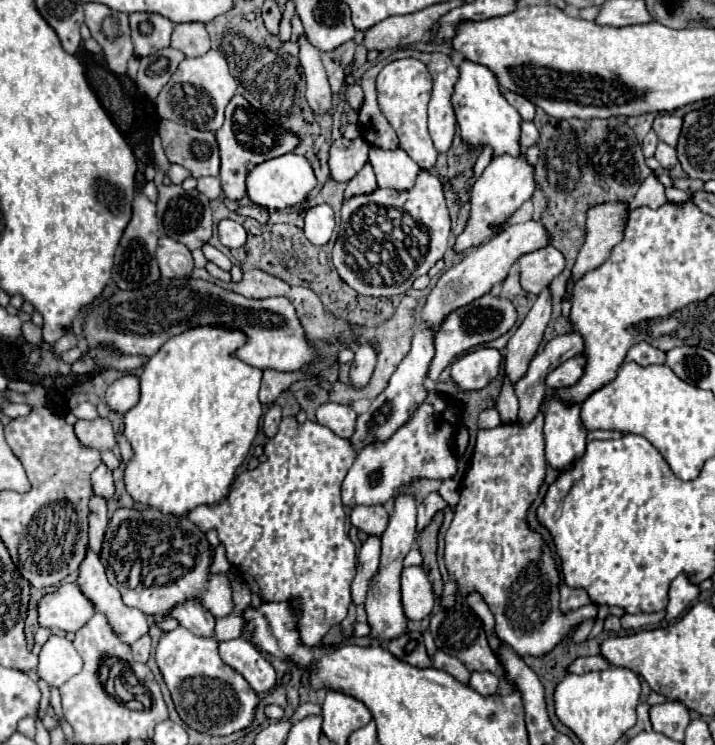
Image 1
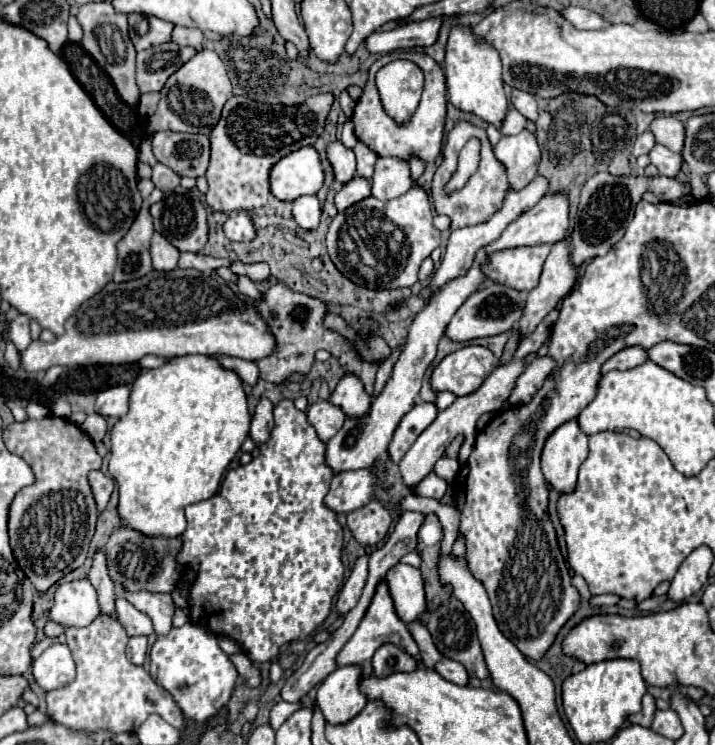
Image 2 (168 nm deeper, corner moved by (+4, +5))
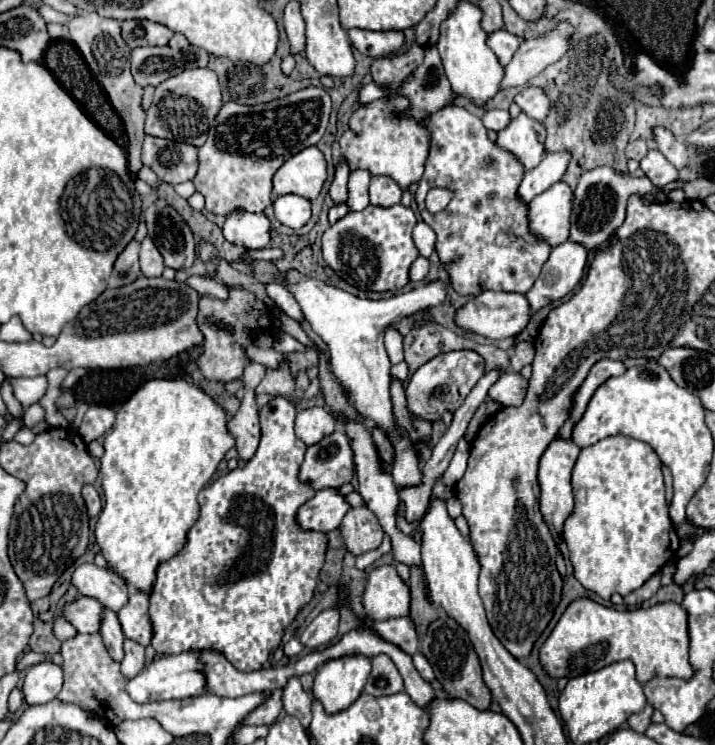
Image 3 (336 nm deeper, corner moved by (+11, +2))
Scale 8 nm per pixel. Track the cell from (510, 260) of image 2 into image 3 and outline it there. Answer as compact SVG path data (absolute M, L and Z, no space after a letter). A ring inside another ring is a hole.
M451 105L433 113L427 119L427 127L431 131L431 147L429 147L429 157L425 163L425 173L419 181L415 199L417 199L423 221L437 233L435 249L447 273L451 275L455 291L461 295L479 295L481 291L487 291L487 289L527 293L533 287L535 279L539 277L541 267L551 253L551 247L545 241L537 241L529 233L527 205L523 205L515 197L517 187L523 179L521 163L511 153L497 147L497 143L489 141L487 129L483 127L481 119L467 113L461 107ZM433 187L449 187L455 191L451 203L439 213L429 213L425 209L425 195Z

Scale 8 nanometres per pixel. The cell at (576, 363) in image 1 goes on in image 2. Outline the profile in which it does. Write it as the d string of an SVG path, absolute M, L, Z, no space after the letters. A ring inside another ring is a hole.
M544 356L544 358L536 358L532 360L530 364L526 364L524 372L518 376L514 388L512 388L512 394L508 398L508 402L512 406L516 404L526 404L530 402L530 398L536 394L536 390L542 386L544 378L554 370L554 362L552 358Z

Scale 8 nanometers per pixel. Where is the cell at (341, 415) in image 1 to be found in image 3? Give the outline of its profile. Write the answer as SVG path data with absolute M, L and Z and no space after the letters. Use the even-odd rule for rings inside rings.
M311 407L311 409L299 411L295 419L295 435L305 445L319 443L323 437L331 435L335 427L337 427L335 417L323 407Z

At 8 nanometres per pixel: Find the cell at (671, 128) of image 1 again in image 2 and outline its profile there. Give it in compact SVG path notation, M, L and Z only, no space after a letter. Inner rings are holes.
M666 114L666 116L656 116L650 130L656 136L658 144L664 144L666 148L670 148L672 152L682 152L684 148L684 138L686 138L686 130L684 124L680 120L676 120L674 116Z

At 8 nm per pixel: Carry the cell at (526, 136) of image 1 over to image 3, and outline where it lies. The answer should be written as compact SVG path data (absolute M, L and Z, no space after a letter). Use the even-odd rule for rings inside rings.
M487 109L485 115L483 115L483 125L487 129L493 129L493 131L501 131L505 129L505 125L509 125L511 117L509 117L509 111L499 111L499 109Z

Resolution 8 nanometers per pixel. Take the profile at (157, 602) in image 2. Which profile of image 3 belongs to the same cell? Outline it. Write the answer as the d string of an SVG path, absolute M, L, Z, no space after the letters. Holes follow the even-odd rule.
M93 563L79 565L73 573L73 585L81 595L95 597L101 605L119 611L129 601L129 587L111 569L101 569Z

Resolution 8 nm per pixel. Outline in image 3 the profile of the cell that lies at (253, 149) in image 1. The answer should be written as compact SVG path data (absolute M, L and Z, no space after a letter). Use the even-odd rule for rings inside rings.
M305 87L263 105L223 103L205 145L199 147L199 171L193 179L195 189L205 197L205 209L215 215L229 215L235 209L263 213L273 203L271 179L275 171L301 149L317 145L327 129L329 115L329 93L317 87Z

